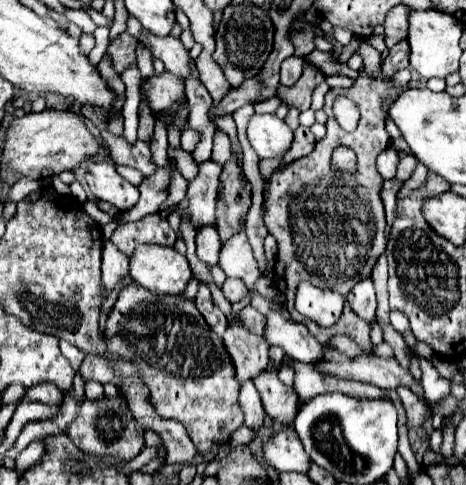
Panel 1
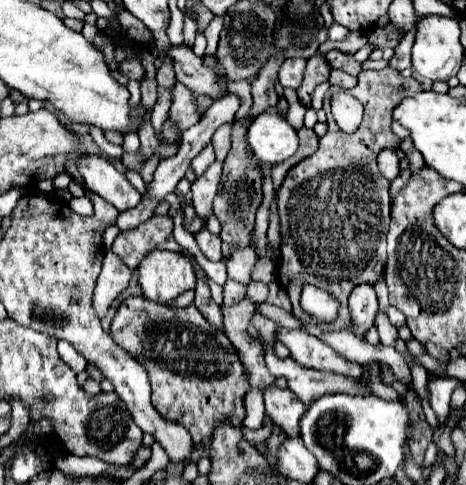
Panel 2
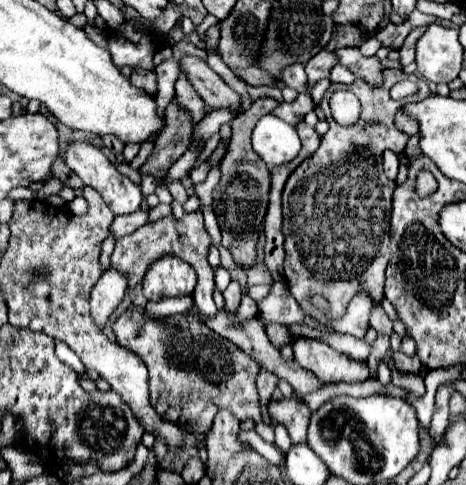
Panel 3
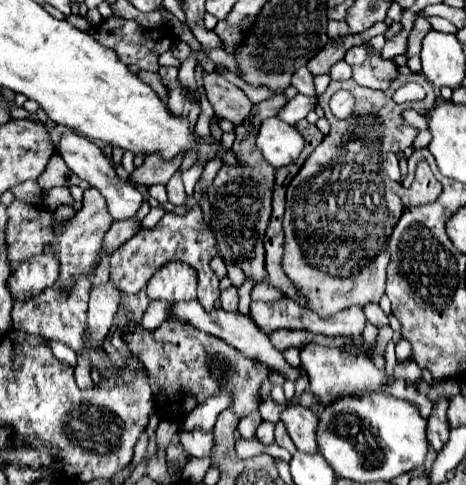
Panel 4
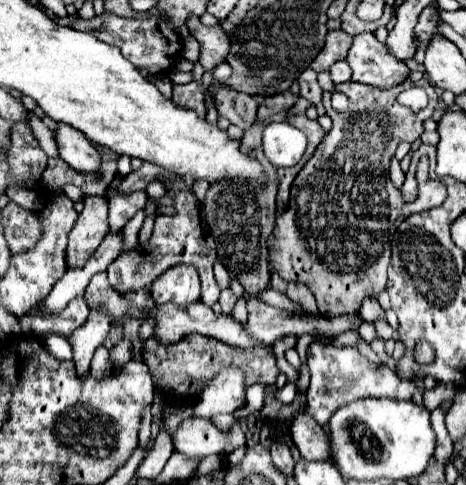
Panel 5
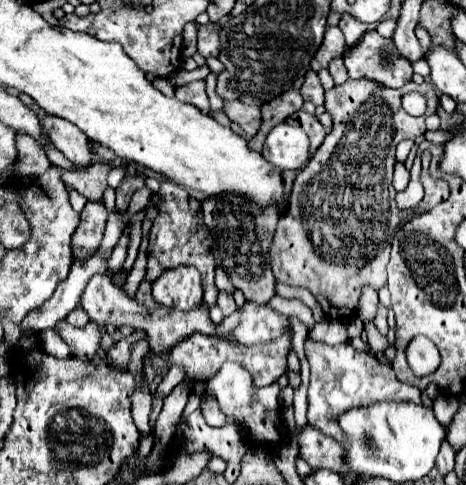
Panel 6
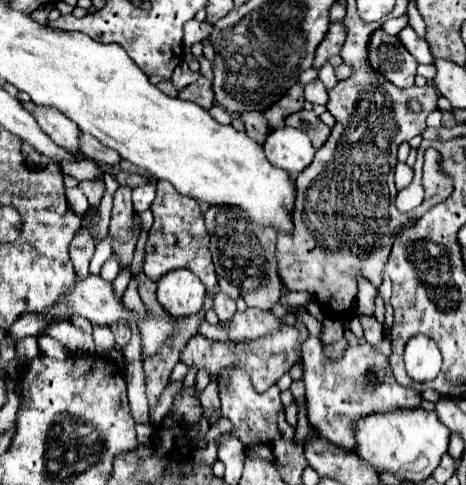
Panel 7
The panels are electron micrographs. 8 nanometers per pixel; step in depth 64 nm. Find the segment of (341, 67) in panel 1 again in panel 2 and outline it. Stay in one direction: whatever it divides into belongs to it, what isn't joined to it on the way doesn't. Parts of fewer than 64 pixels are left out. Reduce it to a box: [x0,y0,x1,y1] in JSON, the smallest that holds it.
[324,50,362,76]

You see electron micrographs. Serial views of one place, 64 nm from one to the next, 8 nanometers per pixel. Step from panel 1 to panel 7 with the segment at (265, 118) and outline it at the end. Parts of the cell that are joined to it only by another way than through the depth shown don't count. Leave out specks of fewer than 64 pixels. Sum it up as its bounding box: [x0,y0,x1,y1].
[264,128,314,174]

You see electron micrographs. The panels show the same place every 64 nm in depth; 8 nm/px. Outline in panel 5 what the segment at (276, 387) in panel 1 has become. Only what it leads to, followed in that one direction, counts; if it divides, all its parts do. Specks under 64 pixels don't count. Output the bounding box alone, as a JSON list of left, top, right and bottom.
[290,414,330,462]

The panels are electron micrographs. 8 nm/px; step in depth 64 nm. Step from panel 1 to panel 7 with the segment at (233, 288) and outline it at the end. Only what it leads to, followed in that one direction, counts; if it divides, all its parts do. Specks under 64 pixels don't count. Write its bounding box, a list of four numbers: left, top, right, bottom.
[212,292,236,322]

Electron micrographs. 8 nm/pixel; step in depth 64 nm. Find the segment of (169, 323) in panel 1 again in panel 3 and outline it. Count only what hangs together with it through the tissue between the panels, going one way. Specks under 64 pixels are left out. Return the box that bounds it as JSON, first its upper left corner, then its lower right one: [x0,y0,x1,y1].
[114,308,274,443]

